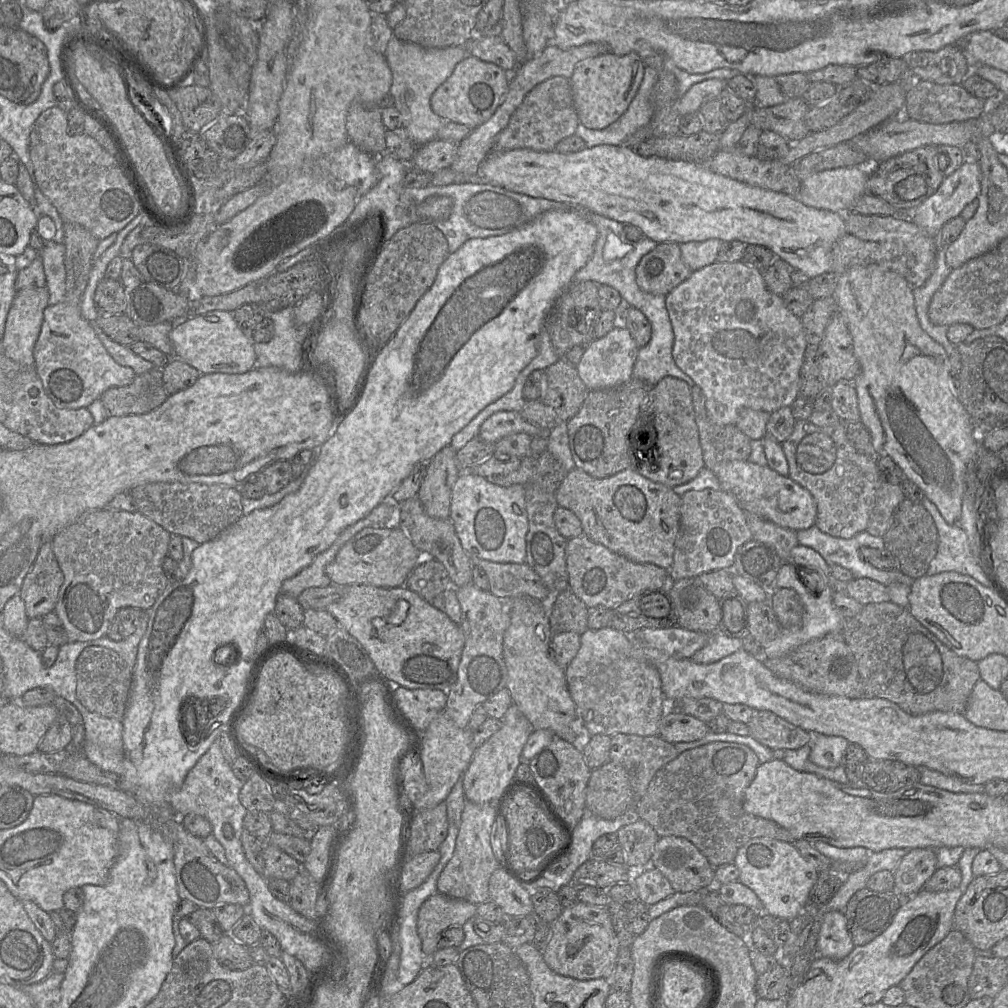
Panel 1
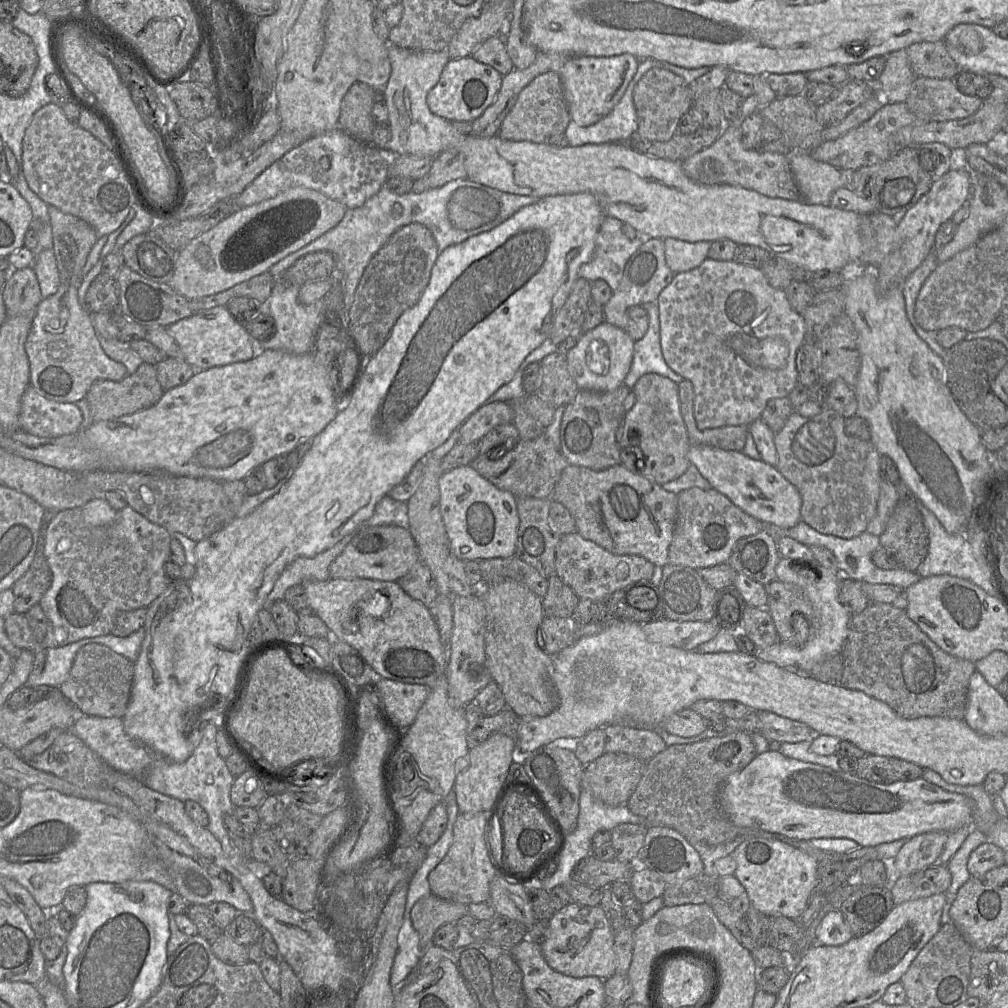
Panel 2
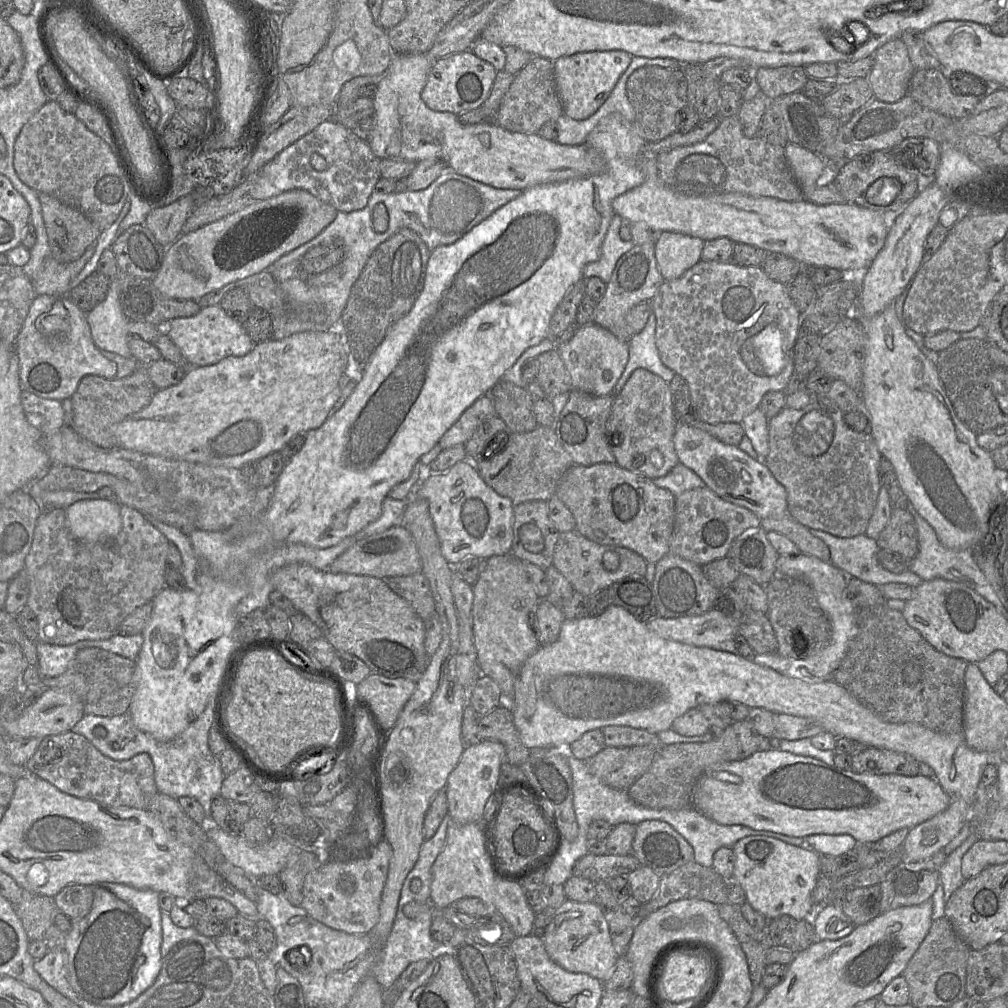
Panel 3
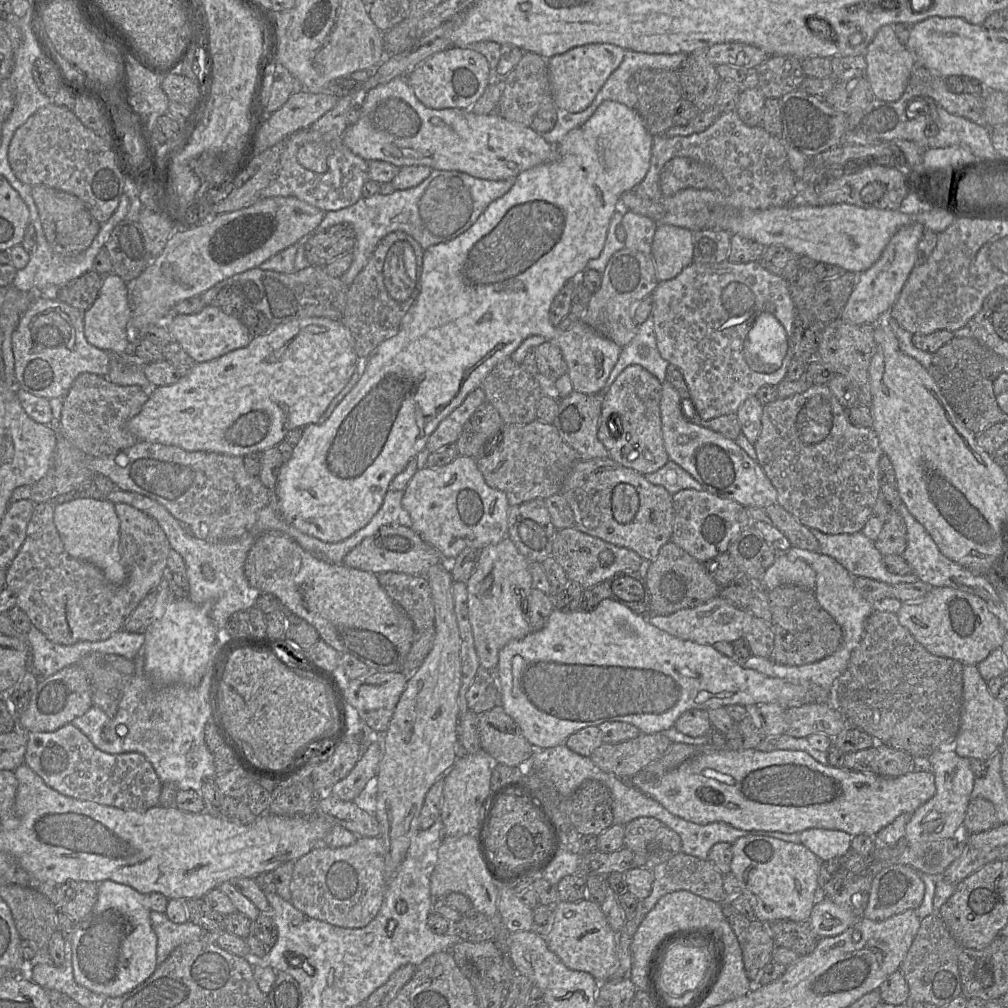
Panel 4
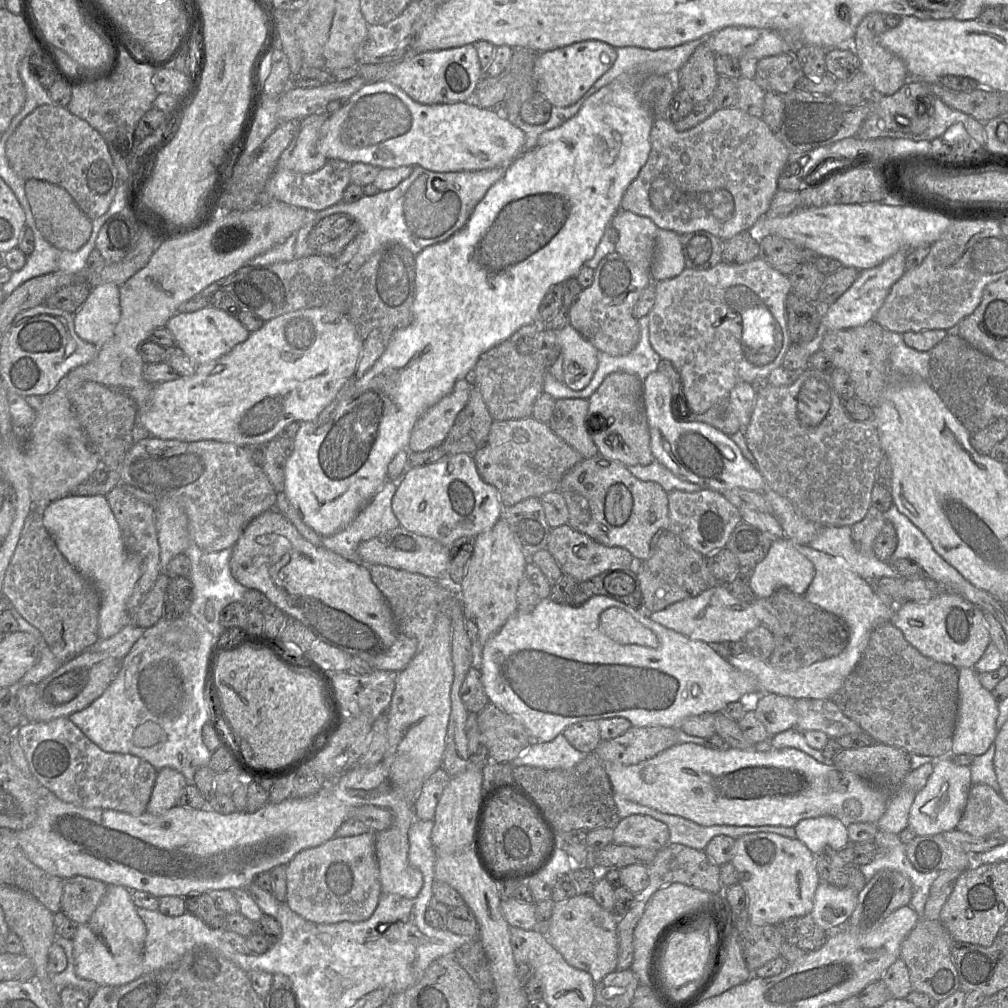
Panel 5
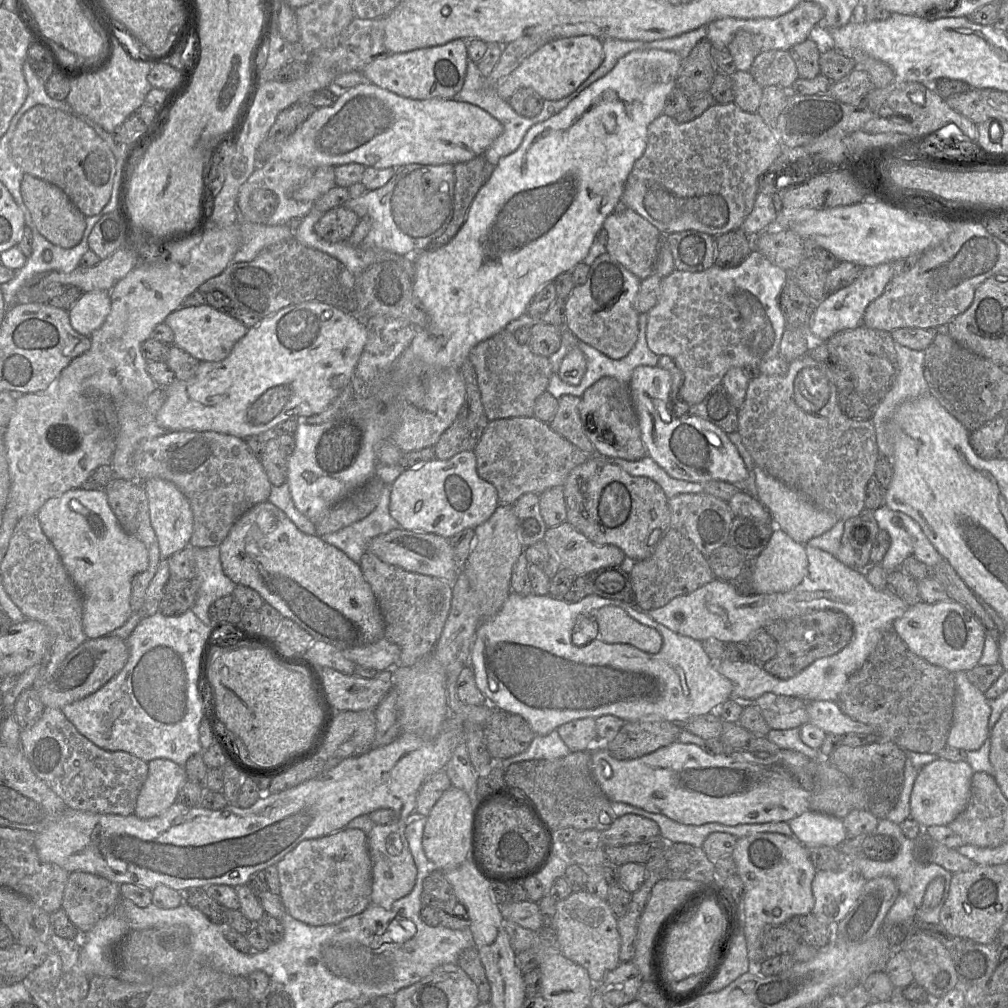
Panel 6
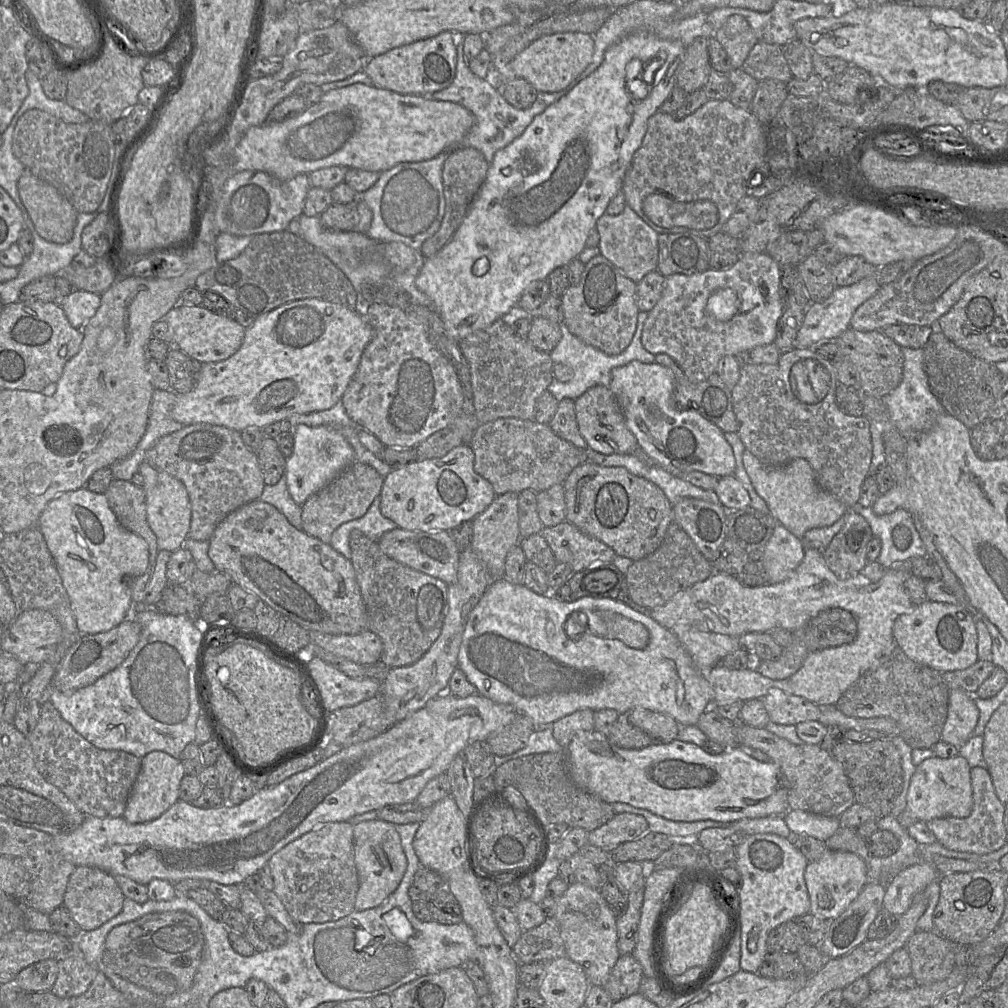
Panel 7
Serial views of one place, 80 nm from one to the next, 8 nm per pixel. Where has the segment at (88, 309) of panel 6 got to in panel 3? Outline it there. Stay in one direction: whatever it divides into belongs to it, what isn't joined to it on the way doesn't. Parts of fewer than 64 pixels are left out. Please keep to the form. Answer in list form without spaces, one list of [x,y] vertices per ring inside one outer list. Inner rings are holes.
[[[109,278],[106,298],[86,314],[91,336],[99,350],[123,357],[131,357],[127,334],[128,318],[120,302],[120,286],[116,278]]]

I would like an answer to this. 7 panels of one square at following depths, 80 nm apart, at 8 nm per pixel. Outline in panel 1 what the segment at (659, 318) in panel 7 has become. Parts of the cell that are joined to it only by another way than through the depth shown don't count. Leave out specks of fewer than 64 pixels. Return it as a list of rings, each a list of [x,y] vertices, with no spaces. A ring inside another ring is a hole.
[[[716,261],[693,271],[688,279],[665,295],[665,305],[674,333],[674,344],[672,348],[673,359],[676,365],[701,389],[705,398],[707,417],[712,423],[719,426],[735,425],[740,412],[744,409],[772,413],[782,407],[790,407],[799,396],[800,369],[808,345],[805,339],[803,325],[801,319],[787,309],[783,297],[767,289],[761,270],[741,261],[731,263]]]

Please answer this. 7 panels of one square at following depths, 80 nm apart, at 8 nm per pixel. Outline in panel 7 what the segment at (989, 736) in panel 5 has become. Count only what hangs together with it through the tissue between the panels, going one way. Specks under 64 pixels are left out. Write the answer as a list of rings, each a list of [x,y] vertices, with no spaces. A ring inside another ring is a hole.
[[[960,689],[951,690],[941,740],[961,747],[973,735],[978,719],[974,695]]]

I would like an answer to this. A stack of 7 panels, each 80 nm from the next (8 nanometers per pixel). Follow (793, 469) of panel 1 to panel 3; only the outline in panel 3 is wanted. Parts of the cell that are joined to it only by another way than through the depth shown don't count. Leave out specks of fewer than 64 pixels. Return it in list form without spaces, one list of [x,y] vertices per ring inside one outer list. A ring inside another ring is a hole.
[[[815,396],[803,409],[783,408],[768,421],[769,453],[763,462],[787,492],[788,516],[808,529],[841,538],[865,534],[881,488],[881,454],[871,434],[856,432],[844,421],[841,409],[827,396]]]

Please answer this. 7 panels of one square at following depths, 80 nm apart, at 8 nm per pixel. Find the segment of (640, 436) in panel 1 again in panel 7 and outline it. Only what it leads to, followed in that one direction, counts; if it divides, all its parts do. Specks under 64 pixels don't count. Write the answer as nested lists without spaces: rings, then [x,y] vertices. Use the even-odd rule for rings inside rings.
[[[595,385],[575,400],[575,414],[579,432],[591,451],[604,454],[635,454],[639,447],[635,436],[626,425],[625,417],[608,386]]]

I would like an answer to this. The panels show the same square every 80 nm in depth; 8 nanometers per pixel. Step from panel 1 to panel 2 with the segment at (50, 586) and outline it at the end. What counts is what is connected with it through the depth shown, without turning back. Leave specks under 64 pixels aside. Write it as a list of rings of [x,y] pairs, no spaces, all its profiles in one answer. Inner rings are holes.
[[[42,522],[35,557],[26,573],[11,588],[15,597],[15,613],[25,614],[37,605],[51,586],[52,572],[44,555],[45,531]]]

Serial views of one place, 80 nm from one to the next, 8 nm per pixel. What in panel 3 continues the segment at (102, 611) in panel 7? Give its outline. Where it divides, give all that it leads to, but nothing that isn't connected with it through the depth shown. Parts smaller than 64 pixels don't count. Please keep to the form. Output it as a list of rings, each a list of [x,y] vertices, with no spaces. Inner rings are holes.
[[[83,499],[65,508],[71,535],[86,544],[109,543],[122,529],[119,503],[104,499]]]

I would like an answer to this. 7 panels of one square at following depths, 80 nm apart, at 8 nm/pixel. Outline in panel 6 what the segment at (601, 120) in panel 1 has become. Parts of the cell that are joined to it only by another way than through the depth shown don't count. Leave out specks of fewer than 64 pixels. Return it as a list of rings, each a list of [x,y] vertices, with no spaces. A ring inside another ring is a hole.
[[[590,36],[559,38],[545,42],[512,73],[495,86],[500,98],[508,99],[521,88],[530,88],[545,100],[560,100],[574,93],[604,60],[602,40]]]

